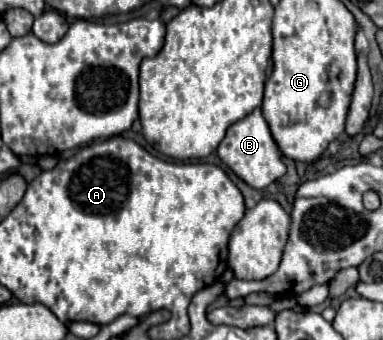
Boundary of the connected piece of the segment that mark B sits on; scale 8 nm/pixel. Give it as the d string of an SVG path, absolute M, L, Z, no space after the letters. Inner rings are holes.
M260 108L252 110L248 116L228 128L224 140L218 146L218 156L236 176L240 176L252 188L266 188L268 184L286 174L286 164Z

